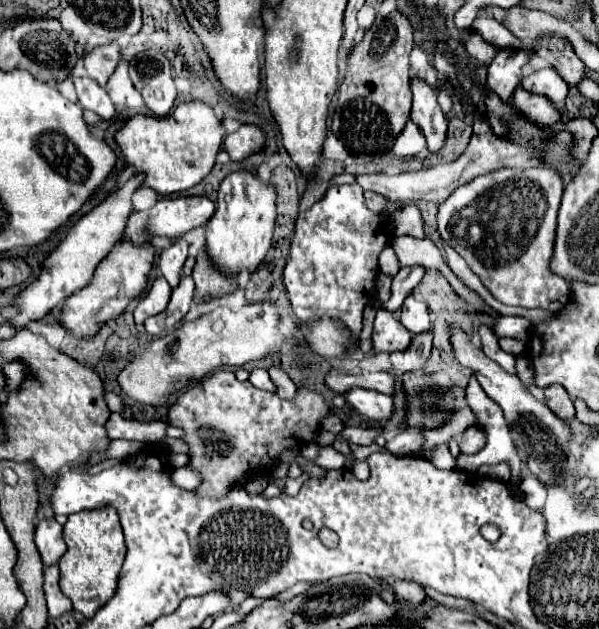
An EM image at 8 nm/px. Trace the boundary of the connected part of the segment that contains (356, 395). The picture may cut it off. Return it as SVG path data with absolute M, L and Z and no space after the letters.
M352 387L348 393L344 393L344 397L352 409L370 421L384 421L392 413L392 397L380 391Z

